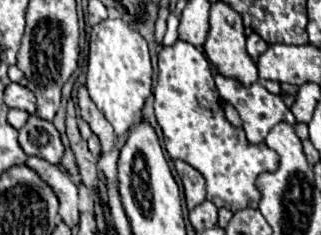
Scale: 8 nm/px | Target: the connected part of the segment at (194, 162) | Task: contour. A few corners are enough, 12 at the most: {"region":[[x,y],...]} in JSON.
{"region":[[159,54],[155,116],[207,200],[257,208],[279,156],[225,118],[207,56]]}

